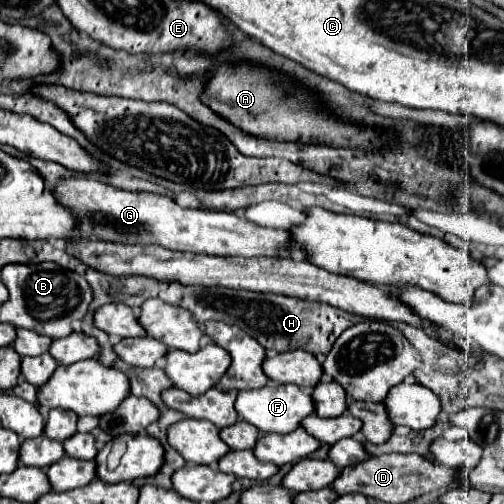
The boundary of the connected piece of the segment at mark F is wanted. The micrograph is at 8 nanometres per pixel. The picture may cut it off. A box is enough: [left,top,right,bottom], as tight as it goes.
[236,382,314,434]

